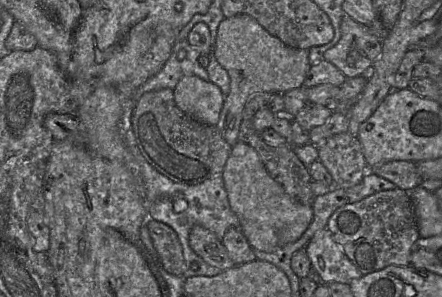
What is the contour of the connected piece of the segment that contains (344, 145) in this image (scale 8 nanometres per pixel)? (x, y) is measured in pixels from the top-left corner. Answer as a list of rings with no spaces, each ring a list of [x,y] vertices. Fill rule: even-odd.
[[[349,132],[330,137],[317,150],[320,161],[333,178],[334,186],[353,187],[368,172],[362,145],[358,137]]]

